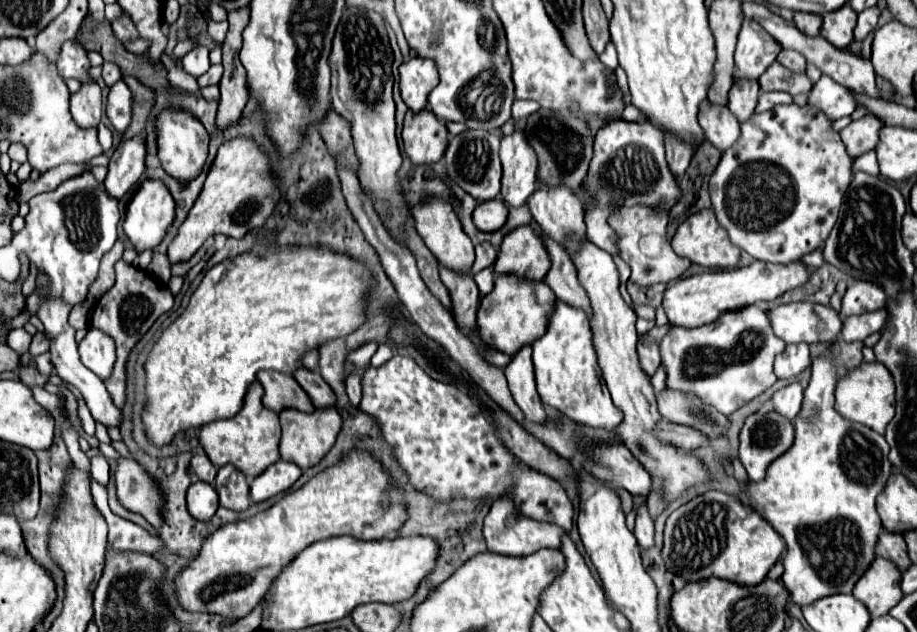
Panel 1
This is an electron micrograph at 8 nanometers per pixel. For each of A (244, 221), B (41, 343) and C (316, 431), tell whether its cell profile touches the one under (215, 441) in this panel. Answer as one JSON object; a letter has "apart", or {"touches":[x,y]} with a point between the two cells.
{"A":"apart","B":"apart","C":{"touches":[280,435]}}

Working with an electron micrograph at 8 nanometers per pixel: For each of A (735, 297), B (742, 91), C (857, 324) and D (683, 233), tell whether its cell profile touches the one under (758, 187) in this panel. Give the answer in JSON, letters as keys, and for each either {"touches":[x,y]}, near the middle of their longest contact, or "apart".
{"A":{"touches":[776,263]},"B":{"touches":[747,118]},"C":"apart","D":{"touches":[725,229]}}

